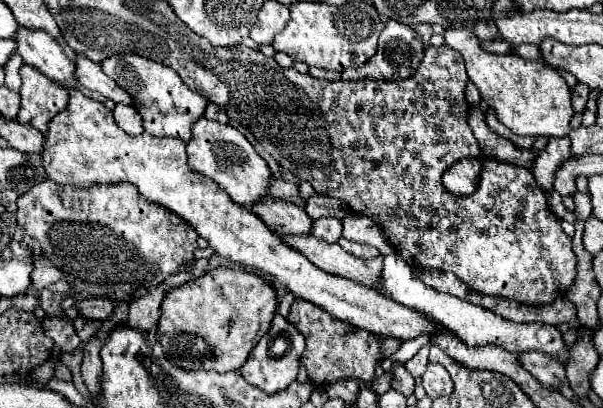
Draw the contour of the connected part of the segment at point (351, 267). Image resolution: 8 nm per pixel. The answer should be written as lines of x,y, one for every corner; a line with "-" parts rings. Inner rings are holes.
285,235
283,243
303,253
313,265
317,265
319,269
331,275
347,277
367,287
379,285
379,275
383,269
385,255
365,261
347,253
339,243
327,245
327,241
319,241
315,237
299,237
299,235

